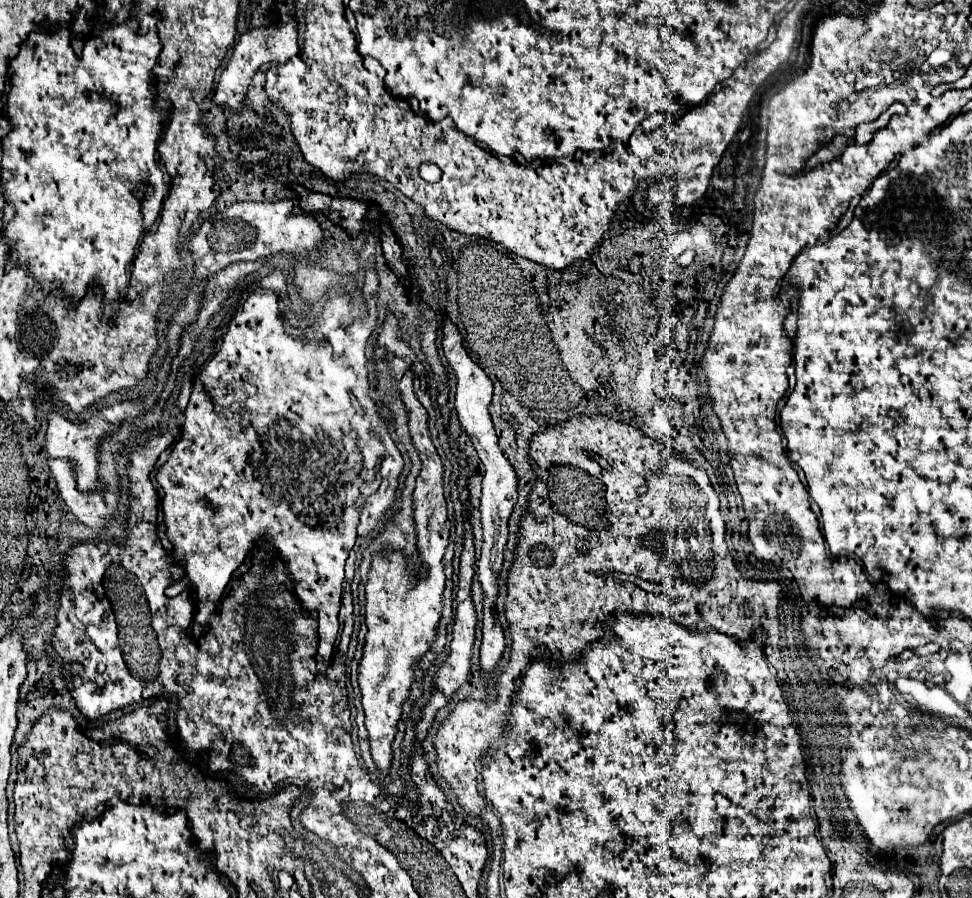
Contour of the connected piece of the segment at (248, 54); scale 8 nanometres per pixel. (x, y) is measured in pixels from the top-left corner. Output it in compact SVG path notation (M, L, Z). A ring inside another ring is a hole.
M292 18L285 24L278 23L275 25L272 23L269 26L264 26L264 28L254 28L254 30L244 32L240 36L240 42L234 46L234 54L232 54L228 68L224 70L218 86L216 86L212 102L216 106L232 108L234 112L240 112L246 106L246 92L248 92L248 86L252 82L252 76L258 72L260 66L269 63L271 67L284 65L299 58L300 48L296 24L295 19Z

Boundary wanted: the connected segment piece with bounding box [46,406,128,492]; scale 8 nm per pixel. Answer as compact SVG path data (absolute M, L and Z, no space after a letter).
M108 406L106 410L100 410L100 416L98 413L93 413L93 416L87 422L70 422L68 418L64 418L64 416L56 414L56 412L48 412L46 414L46 420L48 420L48 428L46 428L46 452L52 458L72 460L72 466L74 466L74 472L76 472L76 478L78 478L78 486L84 492L100 488L100 484L98 484L98 462L96 462L98 440L105 434L115 431L116 422L126 420L128 412L116 412L116 410L112 410L112 406Z

